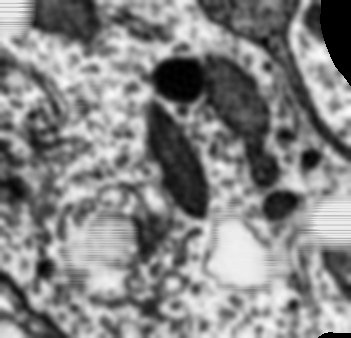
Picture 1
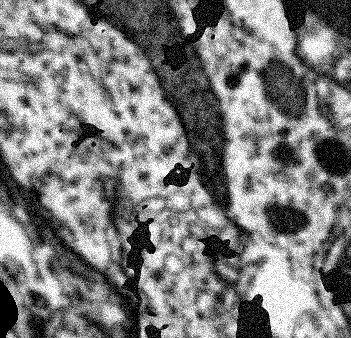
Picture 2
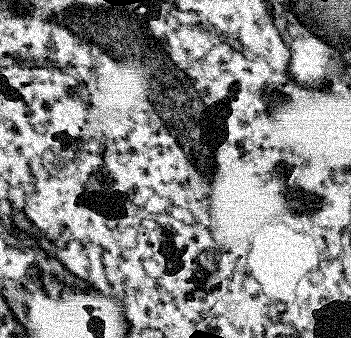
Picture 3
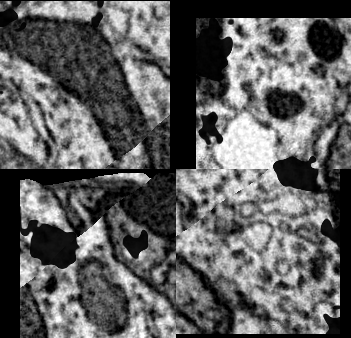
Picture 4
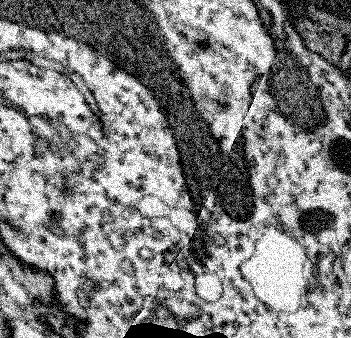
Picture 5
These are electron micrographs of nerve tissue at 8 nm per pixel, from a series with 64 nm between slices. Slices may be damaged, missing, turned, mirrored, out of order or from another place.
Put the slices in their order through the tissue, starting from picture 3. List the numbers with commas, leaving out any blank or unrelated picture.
3, 2, 4, 5, 1

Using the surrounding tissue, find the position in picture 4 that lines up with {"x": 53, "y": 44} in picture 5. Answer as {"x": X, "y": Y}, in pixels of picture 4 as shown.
{"x": 7, "y": 64}

